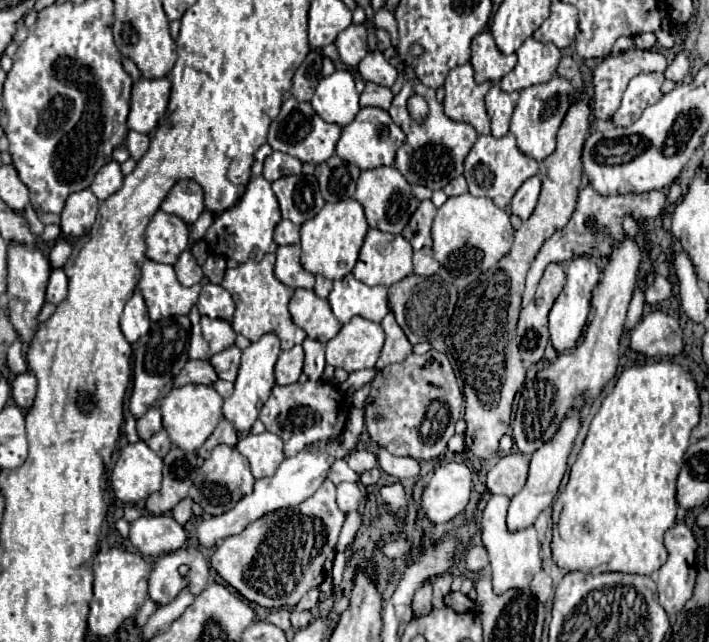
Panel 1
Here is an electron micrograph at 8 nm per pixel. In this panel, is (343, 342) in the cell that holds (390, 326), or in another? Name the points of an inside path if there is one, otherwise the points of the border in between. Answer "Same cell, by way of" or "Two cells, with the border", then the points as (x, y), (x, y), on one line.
Two cells, with the border (375, 369), (377, 360), (379, 359), (382, 347), (385, 343), (384, 330), (382, 329), (380, 323)

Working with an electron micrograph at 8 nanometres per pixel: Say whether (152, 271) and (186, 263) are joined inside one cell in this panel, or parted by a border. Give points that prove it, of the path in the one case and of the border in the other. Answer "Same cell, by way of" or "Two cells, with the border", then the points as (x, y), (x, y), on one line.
Two cells, with the border (174, 265), (175, 274), (177, 275), (178, 281), (181, 282), (183, 286), (191, 287), (195, 284), (203, 283)

